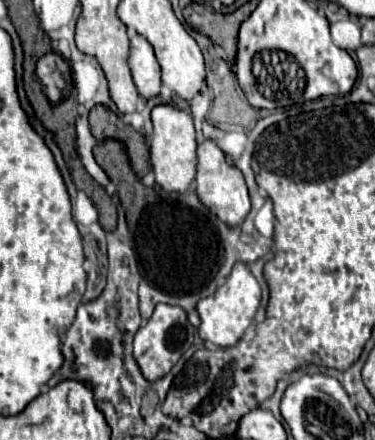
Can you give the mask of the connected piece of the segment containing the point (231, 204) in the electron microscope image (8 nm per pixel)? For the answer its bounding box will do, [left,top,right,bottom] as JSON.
[195,140,251,226]

